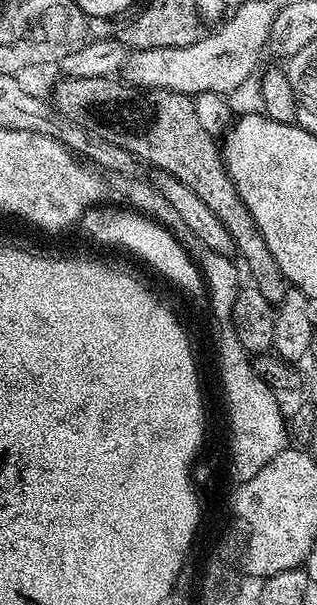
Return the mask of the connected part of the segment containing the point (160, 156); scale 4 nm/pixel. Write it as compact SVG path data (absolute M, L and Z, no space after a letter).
M62 77L52 90L51 103L59 113L63 113L63 117L90 135L127 149L142 164L158 172L173 174L187 185L231 233L241 255L240 262L245 271L249 270L248 282L257 287L267 301L275 305L283 301L287 288L283 269L279 269L275 257L271 257L271 249L267 249L267 241L263 241L263 233L259 233L259 225L255 225L251 209L243 205L243 197L239 197L225 167L222 148L199 121L196 105L190 96L154 87L132 87L117 77Z

